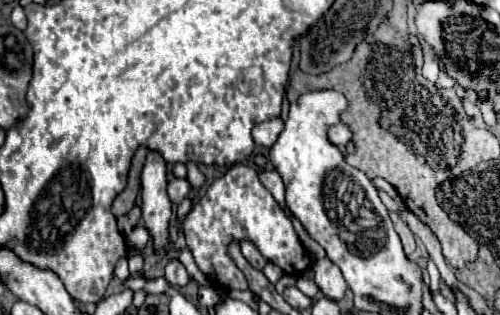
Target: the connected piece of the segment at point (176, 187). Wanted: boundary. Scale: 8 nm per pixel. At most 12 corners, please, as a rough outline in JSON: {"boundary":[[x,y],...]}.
{"boundary":[[186,178],[168,182],[168,196],[180,204],[188,196],[190,182]]}

